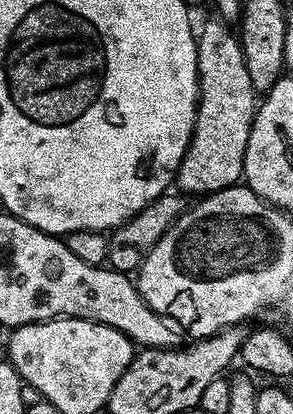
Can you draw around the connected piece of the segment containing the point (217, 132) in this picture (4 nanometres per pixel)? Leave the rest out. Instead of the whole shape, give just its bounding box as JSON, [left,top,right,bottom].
[176,17,260,197]

